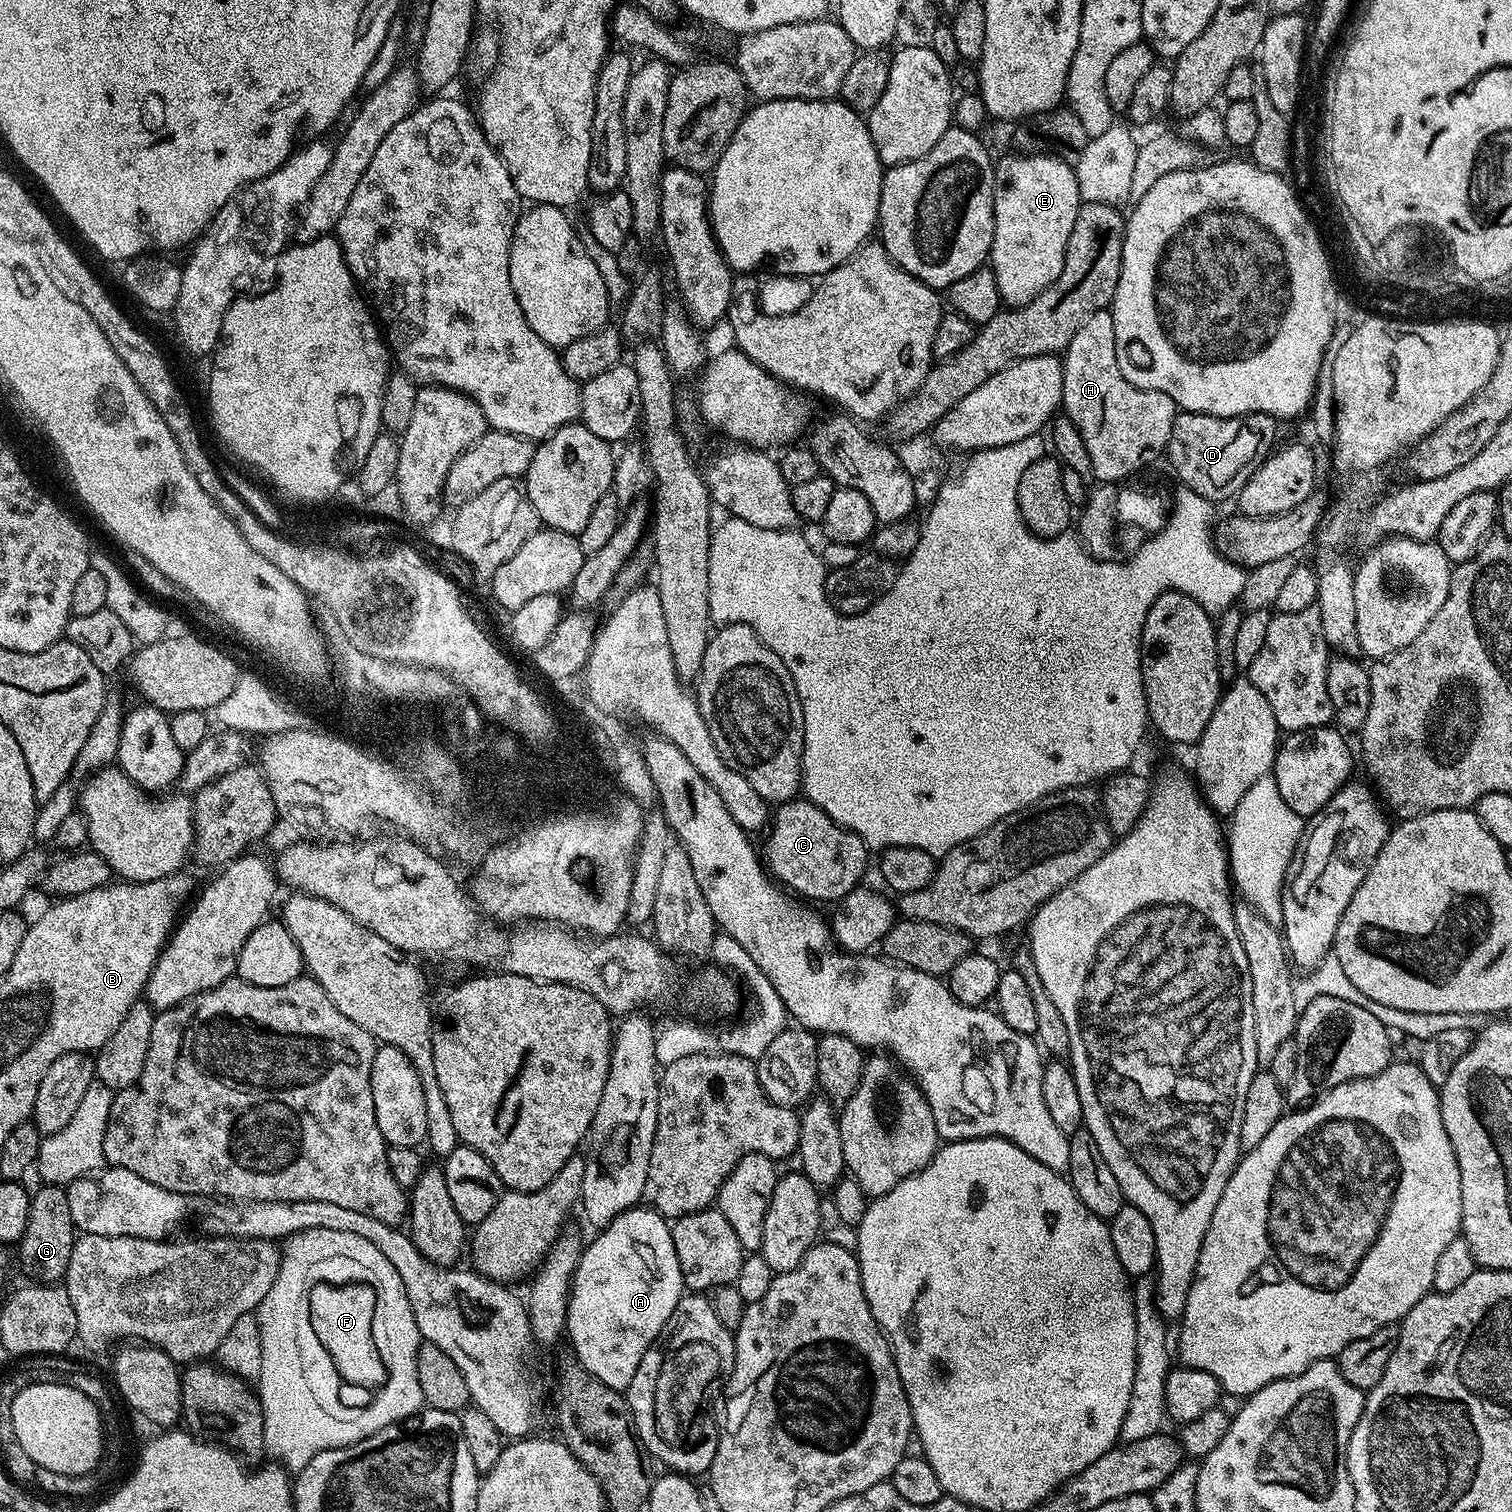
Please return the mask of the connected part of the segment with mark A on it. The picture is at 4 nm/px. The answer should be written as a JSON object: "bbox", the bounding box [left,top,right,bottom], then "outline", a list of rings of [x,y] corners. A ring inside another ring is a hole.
{"bbox":[566,1206,685,1390],"outline":[[[637,1206],[626,1210],[622,1214],[618,1214],[618,1218],[614,1218],[614,1222],[610,1222],[604,1228],[599,1229],[595,1235],[596,1237],[589,1244],[587,1241],[583,1245],[580,1253],[580,1261],[572,1275],[572,1286],[568,1290],[568,1327],[566,1329],[566,1340],[572,1343],[569,1344],[571,1351],[575,1352],[576,1357],[580,1359],[581,1366],[591,1376],[598,1378],[603,1384],[611,1388],[627,1390],[634,1378],[634,1370],[638,1370],[638,1366],[642,1362],[646,1350],[650,1345],[656,1343],[656,1339],[660,1337],[660,1331],[664,1329],[666,1322],[670,1318],[670,1314],[674,1314],[674,1306],[678,1306],[680,1297],[685,1295],[684,1279],[682,1278],[682,1270],[678,1266],[678,1254],[674,1250],[669,1221],[653,1208]]]}

